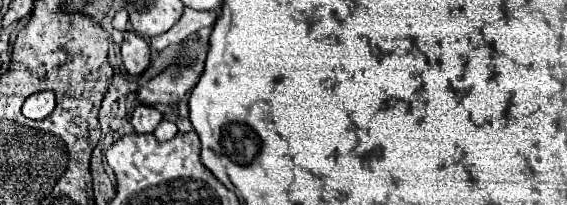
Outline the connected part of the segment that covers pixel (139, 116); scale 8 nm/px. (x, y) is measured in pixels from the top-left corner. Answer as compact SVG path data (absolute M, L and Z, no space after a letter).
M137 105L131 115L131 125L135 127L135 133L153 133L161 123L161 119L163 115L157 109L151 109L147 105Z

